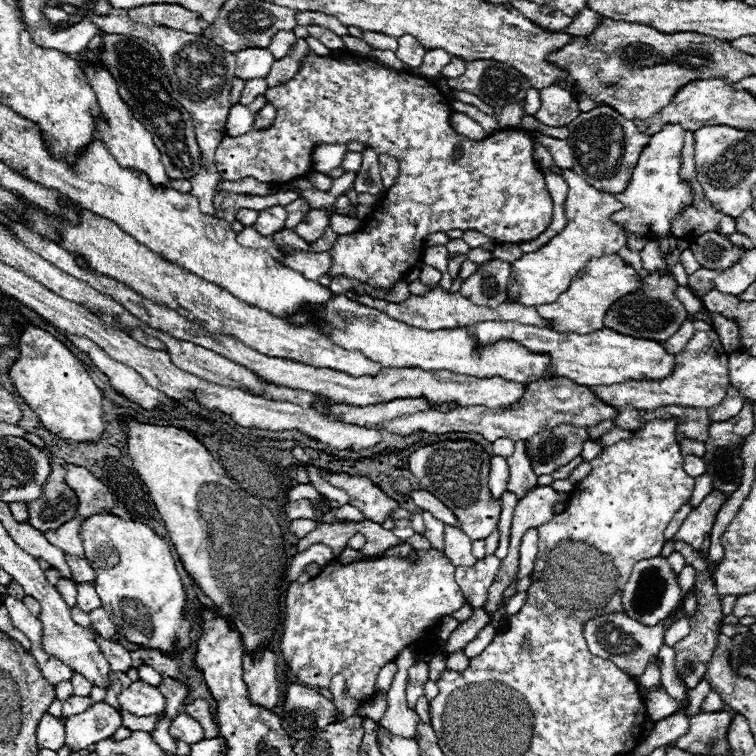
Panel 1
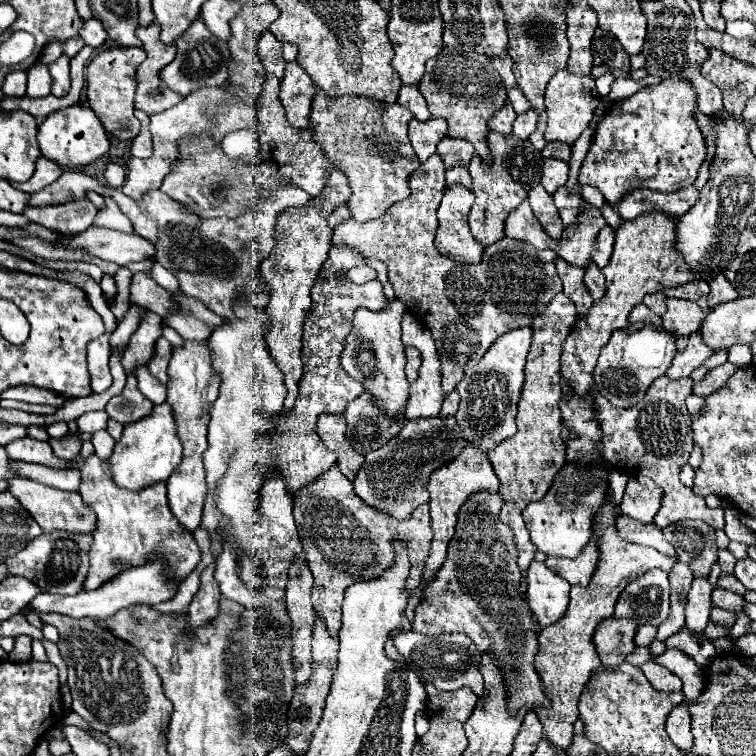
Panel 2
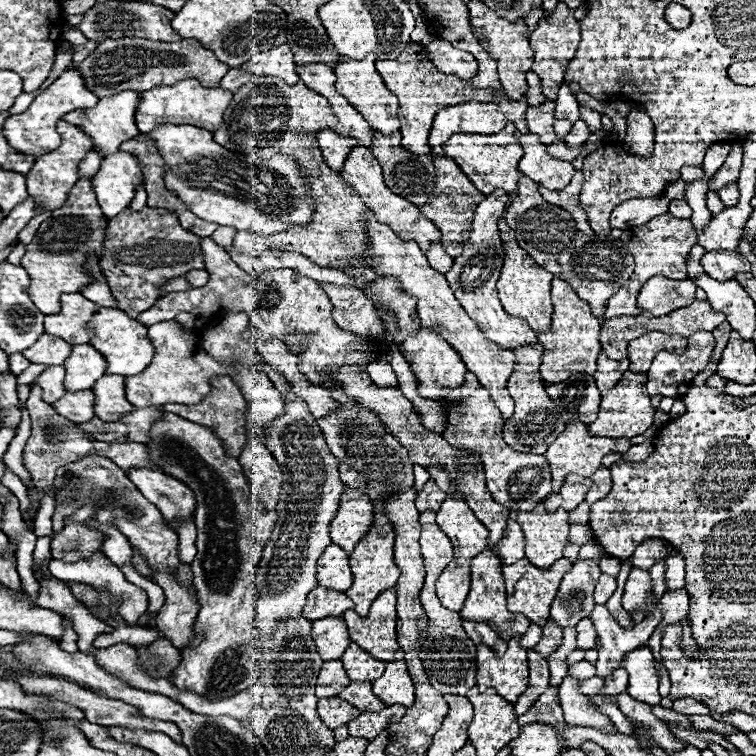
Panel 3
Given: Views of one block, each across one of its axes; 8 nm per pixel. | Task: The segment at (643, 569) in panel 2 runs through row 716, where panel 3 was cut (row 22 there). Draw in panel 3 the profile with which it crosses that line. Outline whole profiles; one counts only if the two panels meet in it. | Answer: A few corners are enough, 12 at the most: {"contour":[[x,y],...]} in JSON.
{"contour":[[558,2],[530,34],[532,72],[554,100],[580,44],[580,22]]}

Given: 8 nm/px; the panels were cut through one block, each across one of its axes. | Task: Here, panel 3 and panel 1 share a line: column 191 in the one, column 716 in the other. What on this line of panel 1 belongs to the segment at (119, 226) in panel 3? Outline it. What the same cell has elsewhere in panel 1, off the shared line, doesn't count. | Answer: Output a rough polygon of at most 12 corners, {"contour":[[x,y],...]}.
{"contour":[[724,234],[690,244],[702,268],[728,270],[748,252]]}

